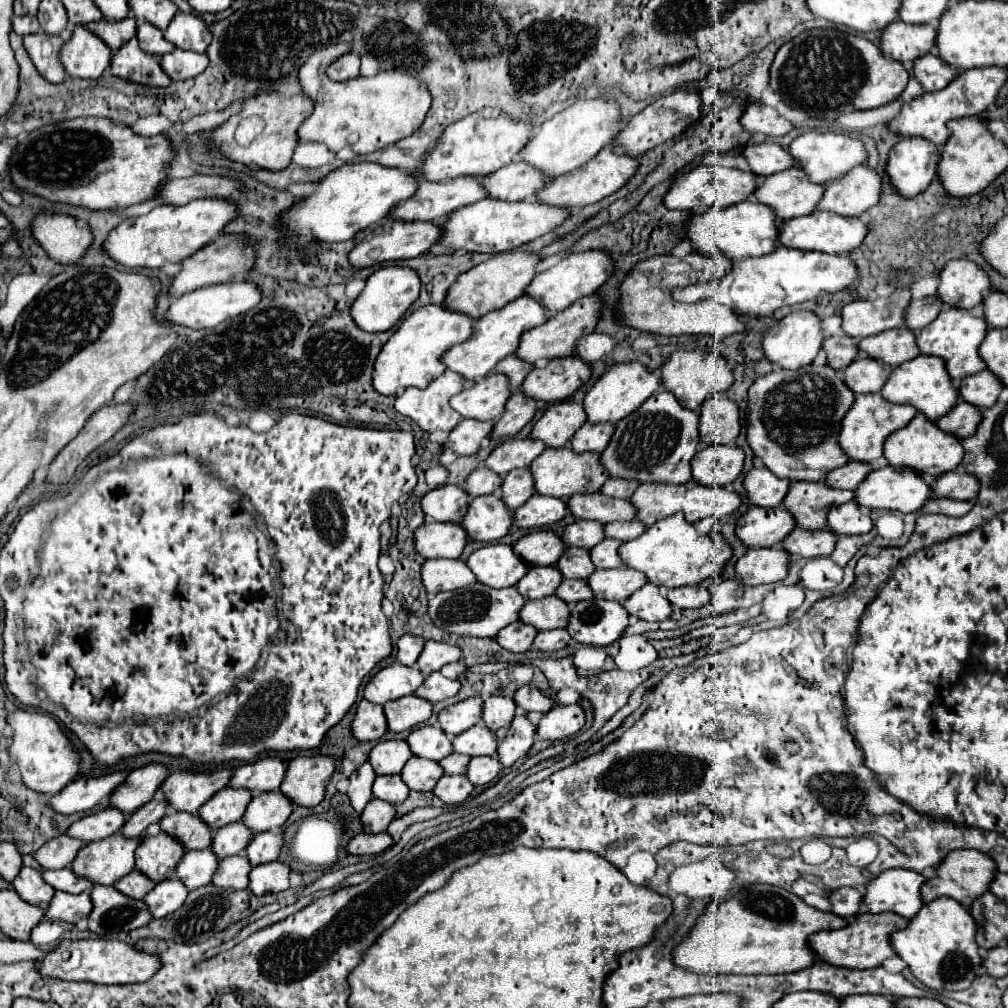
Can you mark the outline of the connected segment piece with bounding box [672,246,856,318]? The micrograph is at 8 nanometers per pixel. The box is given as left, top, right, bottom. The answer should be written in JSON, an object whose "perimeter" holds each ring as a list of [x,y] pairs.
{"perimeter":[[[776,246],[770,254],[758,258],[736,260],[734,268],[722,280],[674,288],[672,298],[686,304],[696,304],[712,298],[746,316],[772,316],[782,306],[800,304],[816,298],[820,292],[838,292],[856,280],[856,266],[846,256],[830,256],[822,252],[802,252]]]}

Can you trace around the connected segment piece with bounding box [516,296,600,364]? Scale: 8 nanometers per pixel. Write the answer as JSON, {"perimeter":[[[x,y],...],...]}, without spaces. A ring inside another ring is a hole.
{"perimeter":[[[588,296],[588,298],[580,298],[578,302],[574,302],[572,306],[568,306],[566,310],[562,310],[560,314],[548,318],[542,326],[536,326],[528,332],[524,332],[520,336],[520,346],[516,350],[516,356],[528,364],[536,364],[538,360],[546,358],[546,360],[552,360],[552,358],[562,358],[562,356],[568,356],[574,352],[574,344],[578,338],[590,334],[596,326],[596,320],[598,320],[598,314],[600,314],[600,302],[596,296]]]}

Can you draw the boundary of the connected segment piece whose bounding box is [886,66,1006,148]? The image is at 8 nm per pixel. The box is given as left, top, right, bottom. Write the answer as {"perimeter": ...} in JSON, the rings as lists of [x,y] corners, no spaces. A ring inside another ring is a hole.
{"perimeter":[[[992,66],[992,68],[964,70],[944,90],[932,92],[932,94],[922,94],[920,98],[914,98],[912,102],[902,102],[900,112],[886,122],[886,128],[894,136],[926,138],[940,148],[946,144],[946,138],[950,136],[946,122],[954,120],[954,118],[968,118],[968,116],[982,114],[994,102],[1004,80],[1006,80],[1006,68],[994,68]]]}

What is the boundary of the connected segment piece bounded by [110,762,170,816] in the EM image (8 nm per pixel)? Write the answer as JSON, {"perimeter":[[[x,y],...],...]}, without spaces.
{"perimeter":[[[150,762],[138,770],[132,770],[128,778],[112,792],[110,804],[122,808],[128,816],[154,798],[160,784],[170,776],[170,770],[160,762]]]}

